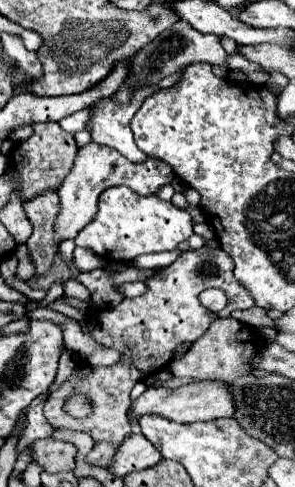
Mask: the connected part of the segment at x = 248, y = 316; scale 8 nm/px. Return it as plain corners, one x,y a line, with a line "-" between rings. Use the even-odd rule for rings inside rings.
253,306
253,308
249,308
249,310
235,310
235,312
231,312
231,316
233,316
235,320
247,324
247,326
255,326
255,328
271,326
271,328
277,330
275,322
273,322
273,320
265,314
265,310
259,308
259,306

